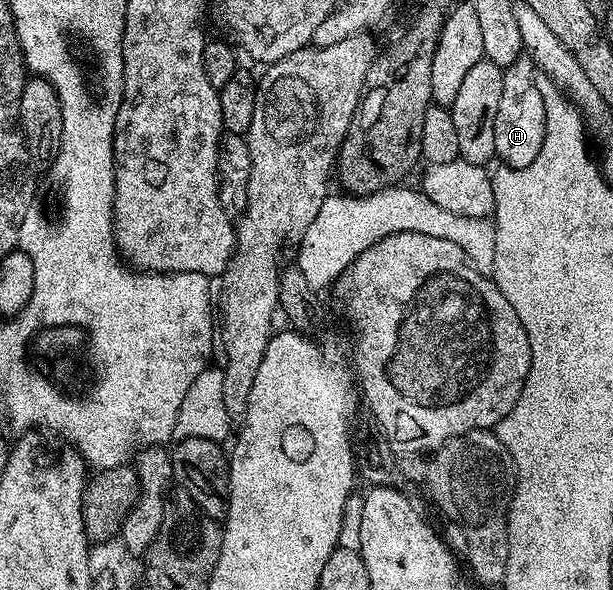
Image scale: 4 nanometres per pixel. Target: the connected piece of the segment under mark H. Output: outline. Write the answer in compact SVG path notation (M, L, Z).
M526 54L515 60L503 70L503 93L499 100L499 113L495 116L495 156L504 166L523 169L523 165L531 165L535 157L539 157L539 149L543 149L543 137L547 133L547 109L543 109L543 97L539 89L535 89L535 81L539 72L532 59Z

